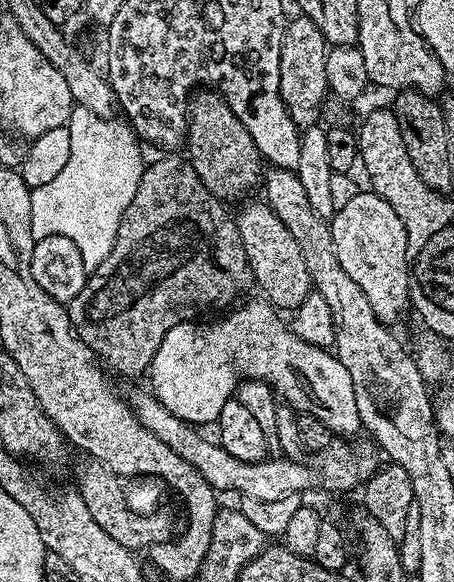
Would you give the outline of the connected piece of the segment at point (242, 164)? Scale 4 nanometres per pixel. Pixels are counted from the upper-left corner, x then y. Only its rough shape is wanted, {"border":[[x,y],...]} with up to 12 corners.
{"border":[[219,91],[188,104],[186,159],[220,201],[261,187],[262,157]]}

